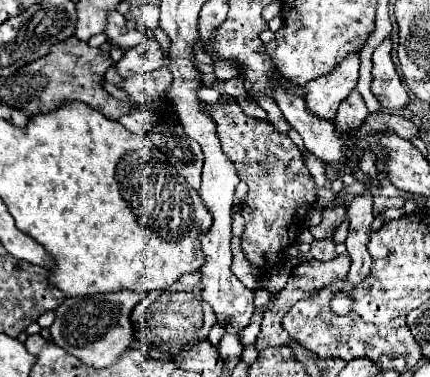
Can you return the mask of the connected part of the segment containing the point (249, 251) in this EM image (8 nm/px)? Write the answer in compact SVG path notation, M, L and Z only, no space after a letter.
M235 99L229 103L217 101L215 105L207 105L207 109L217 123L223 153L237 167L241 181L249 185L249 193L243 203L245 231L241 235L241 249L251 265L261 267L261 271L269 271L273 265L281 263L285 249L295 243L295 227L315 203L315 183L297 145L283 137L269 121L257 121L243 115Z

